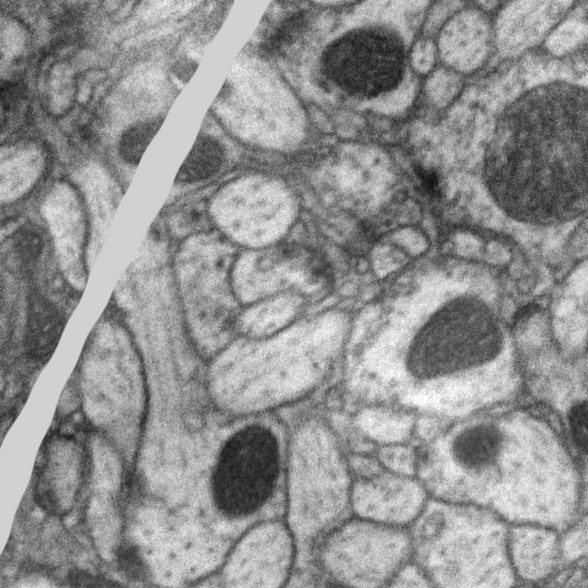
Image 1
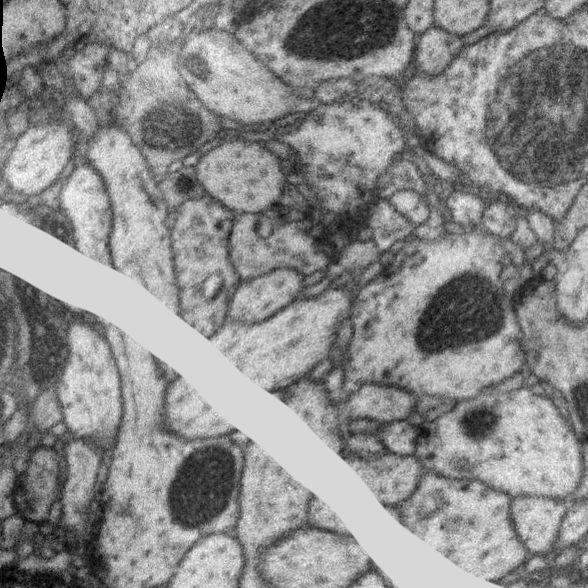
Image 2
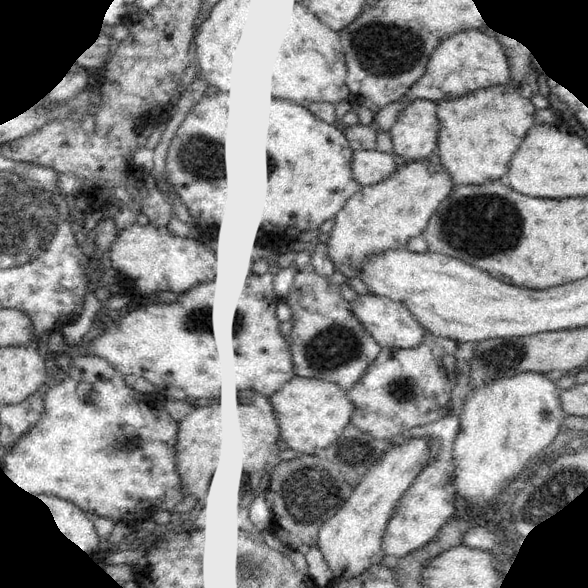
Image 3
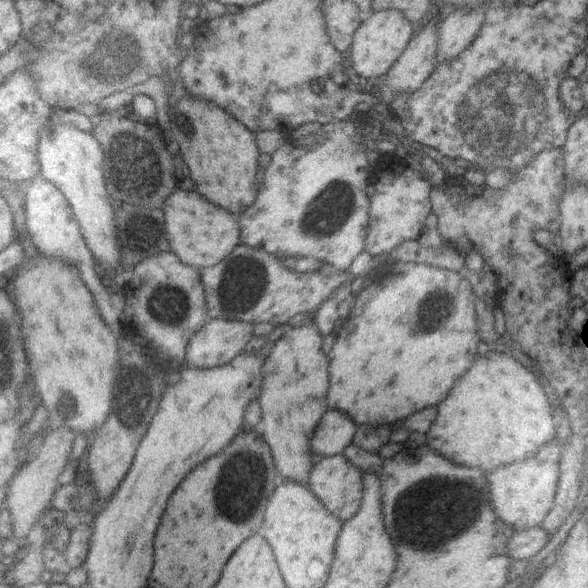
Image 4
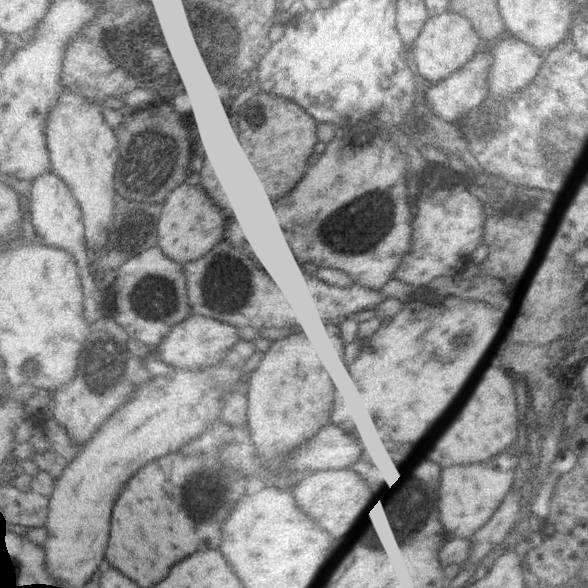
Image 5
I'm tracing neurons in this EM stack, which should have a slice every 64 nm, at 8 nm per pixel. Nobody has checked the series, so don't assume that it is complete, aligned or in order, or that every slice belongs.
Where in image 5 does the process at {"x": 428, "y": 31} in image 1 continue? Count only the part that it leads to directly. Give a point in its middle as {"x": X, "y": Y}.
{"x": 474, "y": 1}

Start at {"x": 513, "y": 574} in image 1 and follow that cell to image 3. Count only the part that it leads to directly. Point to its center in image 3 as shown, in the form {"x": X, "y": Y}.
{"x": 386, "y": 49}

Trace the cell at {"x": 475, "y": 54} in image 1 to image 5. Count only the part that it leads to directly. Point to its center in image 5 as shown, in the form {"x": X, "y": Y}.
{"x": 445, "y": 43}

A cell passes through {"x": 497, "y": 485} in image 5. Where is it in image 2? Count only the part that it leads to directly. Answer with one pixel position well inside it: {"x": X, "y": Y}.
{"x": 538, "y": 519}

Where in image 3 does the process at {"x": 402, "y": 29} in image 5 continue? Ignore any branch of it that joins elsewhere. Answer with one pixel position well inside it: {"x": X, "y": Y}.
{"x": 12, "y": 419}

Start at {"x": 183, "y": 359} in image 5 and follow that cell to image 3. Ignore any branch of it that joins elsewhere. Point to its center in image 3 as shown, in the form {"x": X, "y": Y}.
{"x": 387, "y": 321}

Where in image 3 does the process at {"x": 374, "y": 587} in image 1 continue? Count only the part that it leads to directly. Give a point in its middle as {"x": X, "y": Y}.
{"x": 480, "y": 129}

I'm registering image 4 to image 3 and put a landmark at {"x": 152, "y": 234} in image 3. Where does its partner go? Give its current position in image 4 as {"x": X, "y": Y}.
{"x": 419, "y": 217}

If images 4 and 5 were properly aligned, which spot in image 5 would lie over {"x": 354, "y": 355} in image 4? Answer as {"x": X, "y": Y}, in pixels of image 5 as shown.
{"x": 378, "y": 372}

